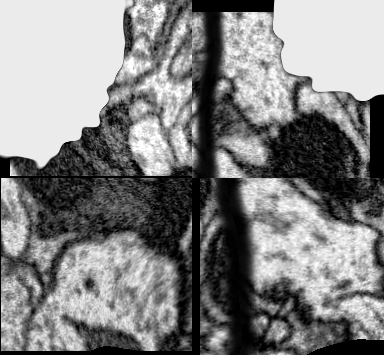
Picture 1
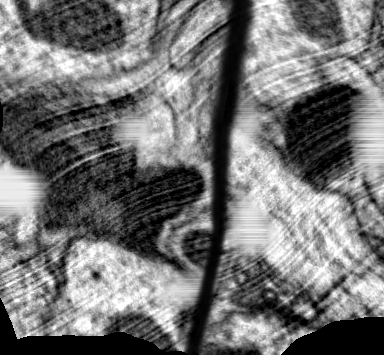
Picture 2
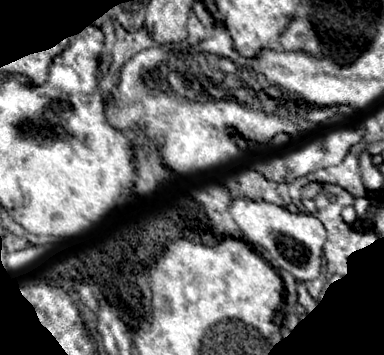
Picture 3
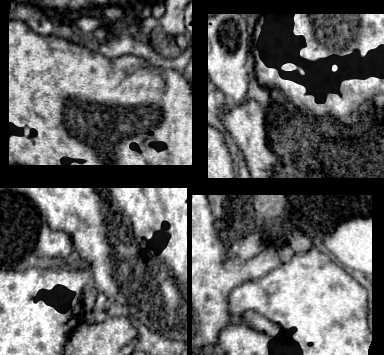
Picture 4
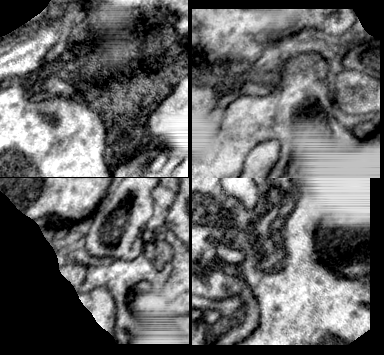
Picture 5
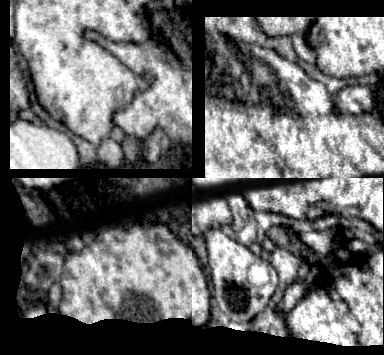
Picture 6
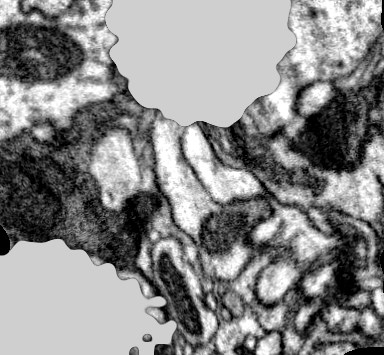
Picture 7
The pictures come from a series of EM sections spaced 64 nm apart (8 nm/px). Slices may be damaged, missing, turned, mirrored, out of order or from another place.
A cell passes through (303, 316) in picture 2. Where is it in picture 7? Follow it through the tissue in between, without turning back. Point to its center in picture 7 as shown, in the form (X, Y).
(294, 342)

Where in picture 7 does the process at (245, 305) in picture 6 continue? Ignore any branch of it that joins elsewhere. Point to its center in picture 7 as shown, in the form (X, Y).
(181, 292)

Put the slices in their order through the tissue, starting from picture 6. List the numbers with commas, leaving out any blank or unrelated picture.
6, 4, 3, 5, 7, 1, 2

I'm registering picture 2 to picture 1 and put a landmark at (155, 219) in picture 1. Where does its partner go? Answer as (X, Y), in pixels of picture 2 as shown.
(130, 224)

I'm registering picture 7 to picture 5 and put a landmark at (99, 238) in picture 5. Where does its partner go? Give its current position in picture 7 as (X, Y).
(191, 337)

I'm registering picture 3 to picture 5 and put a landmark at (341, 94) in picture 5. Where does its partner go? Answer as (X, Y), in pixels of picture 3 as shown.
(166, 41)

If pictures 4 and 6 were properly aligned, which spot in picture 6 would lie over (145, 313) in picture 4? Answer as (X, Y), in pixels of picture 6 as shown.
(243, 55)

